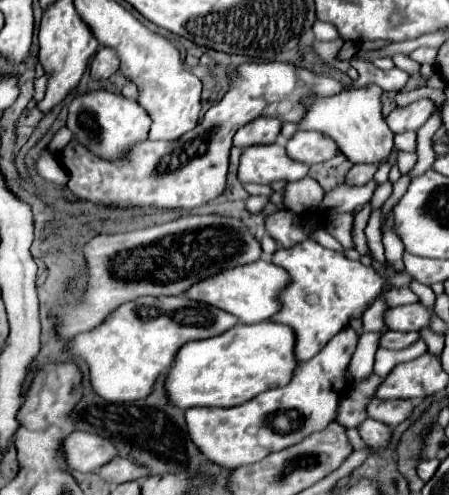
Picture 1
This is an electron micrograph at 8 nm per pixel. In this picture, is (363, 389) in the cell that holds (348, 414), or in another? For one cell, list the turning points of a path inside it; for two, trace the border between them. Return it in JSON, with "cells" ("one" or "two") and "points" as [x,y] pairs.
{"cells":"one","points":[[343,414]]}

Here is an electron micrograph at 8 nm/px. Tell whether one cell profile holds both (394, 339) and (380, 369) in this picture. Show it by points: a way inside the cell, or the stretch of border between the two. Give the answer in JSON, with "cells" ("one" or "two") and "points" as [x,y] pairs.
{"cells":"two","points":[[378,346],[390,350],[403,350],[409,348],[411,345],[417,344],[420,340],[422,340]]}

